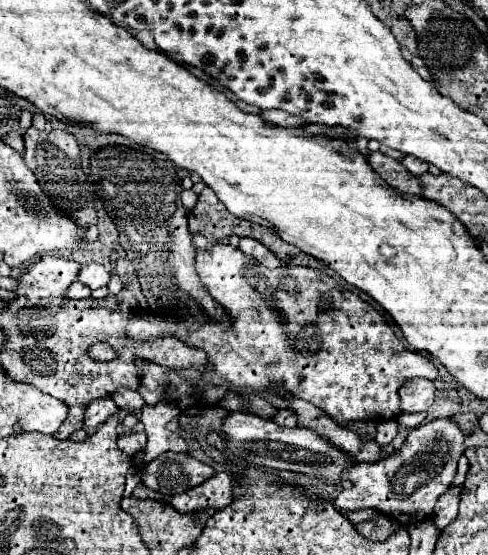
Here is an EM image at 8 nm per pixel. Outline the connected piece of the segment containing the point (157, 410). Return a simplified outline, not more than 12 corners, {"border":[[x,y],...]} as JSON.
{"border":[[175,403],[145,405],[147,445],[141,463],[165,451],[187,453],[187,443],[167,425],[179,416]]}

